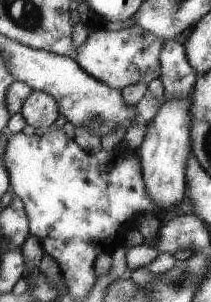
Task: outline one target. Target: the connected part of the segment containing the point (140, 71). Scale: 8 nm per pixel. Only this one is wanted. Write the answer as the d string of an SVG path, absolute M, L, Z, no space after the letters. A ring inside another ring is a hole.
M92 24L89 28L85 43L73 50L72 57L90 76L119 91L137 82L147 85L162 76L161 53L166 44L162 37L154 36L135 24L131 28L111 32L94 28Z

